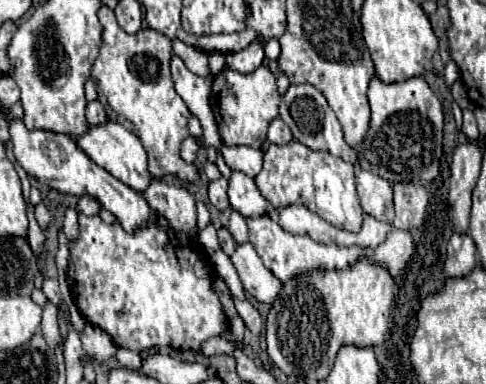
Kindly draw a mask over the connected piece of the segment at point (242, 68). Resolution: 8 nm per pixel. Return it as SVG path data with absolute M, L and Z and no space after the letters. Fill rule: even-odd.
M256 38L250 46L238 52L226 54L226 66L238 72L252 72L262 64L262 60L264 60L264 40L262 38Z

